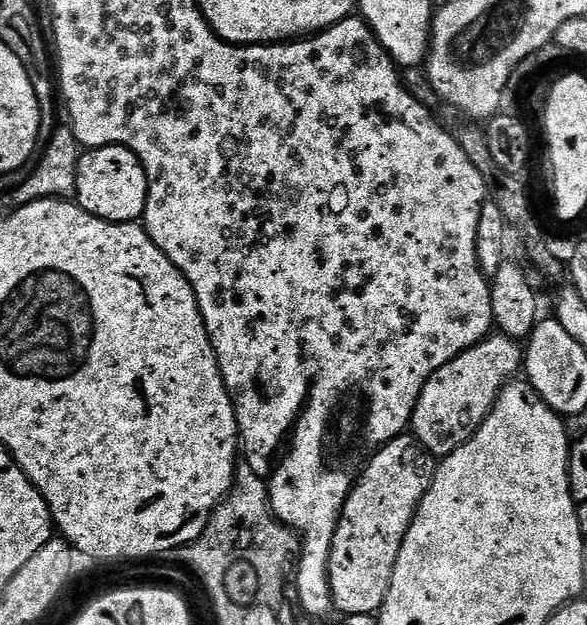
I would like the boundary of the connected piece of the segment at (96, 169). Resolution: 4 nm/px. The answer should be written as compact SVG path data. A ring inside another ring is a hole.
M98 146L81 153L75 201L107 222L139 223L148 203L148 177L138 155L125 146Z

